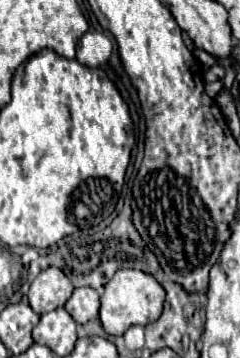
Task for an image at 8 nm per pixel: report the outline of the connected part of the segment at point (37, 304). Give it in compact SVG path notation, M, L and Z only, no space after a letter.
M49 267L41 271L29 289L29 305L35 313L43 315L57 307L63 307L65 301L71 297L73 285L65 277L65 273L57 267Z

